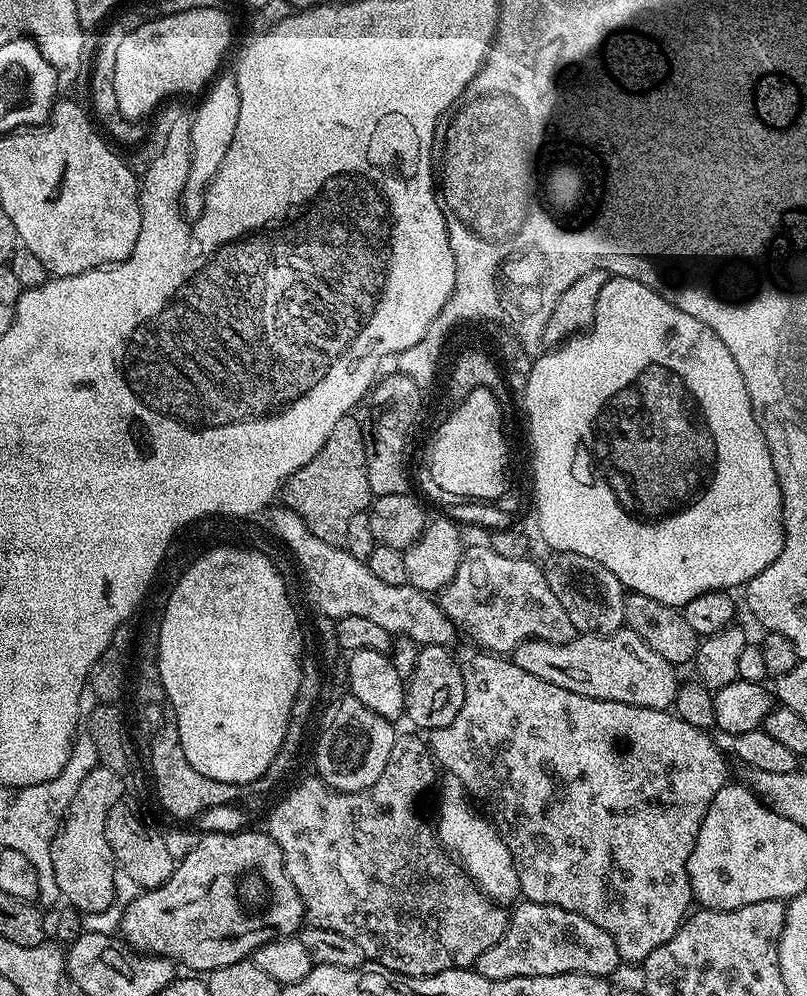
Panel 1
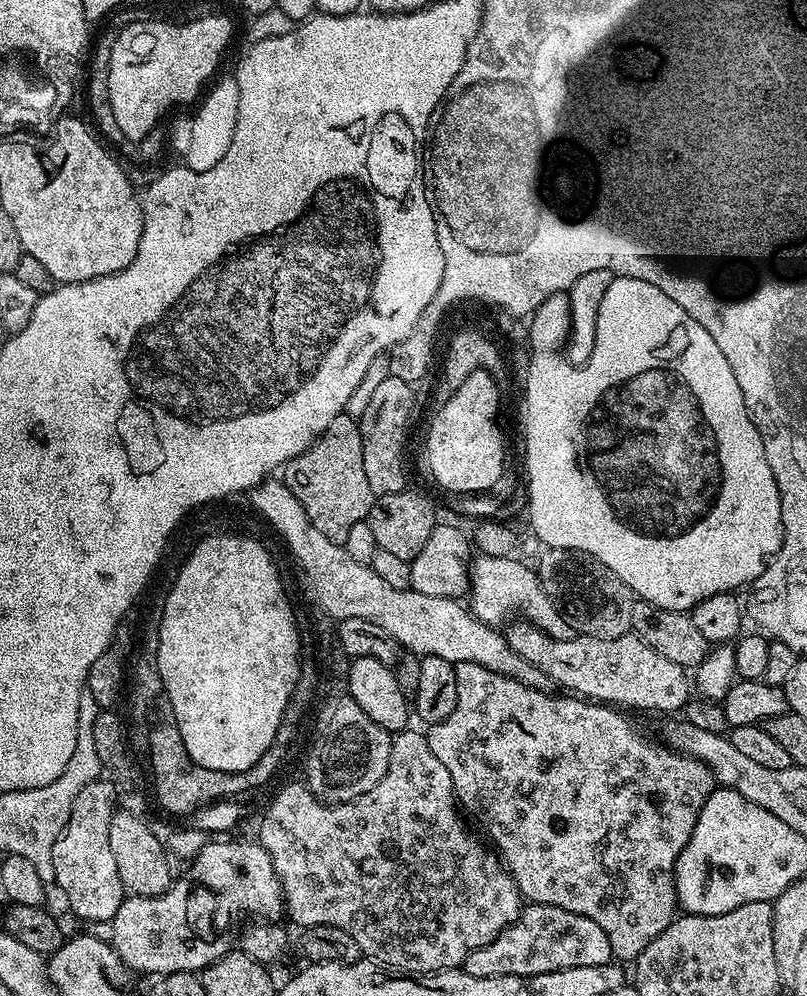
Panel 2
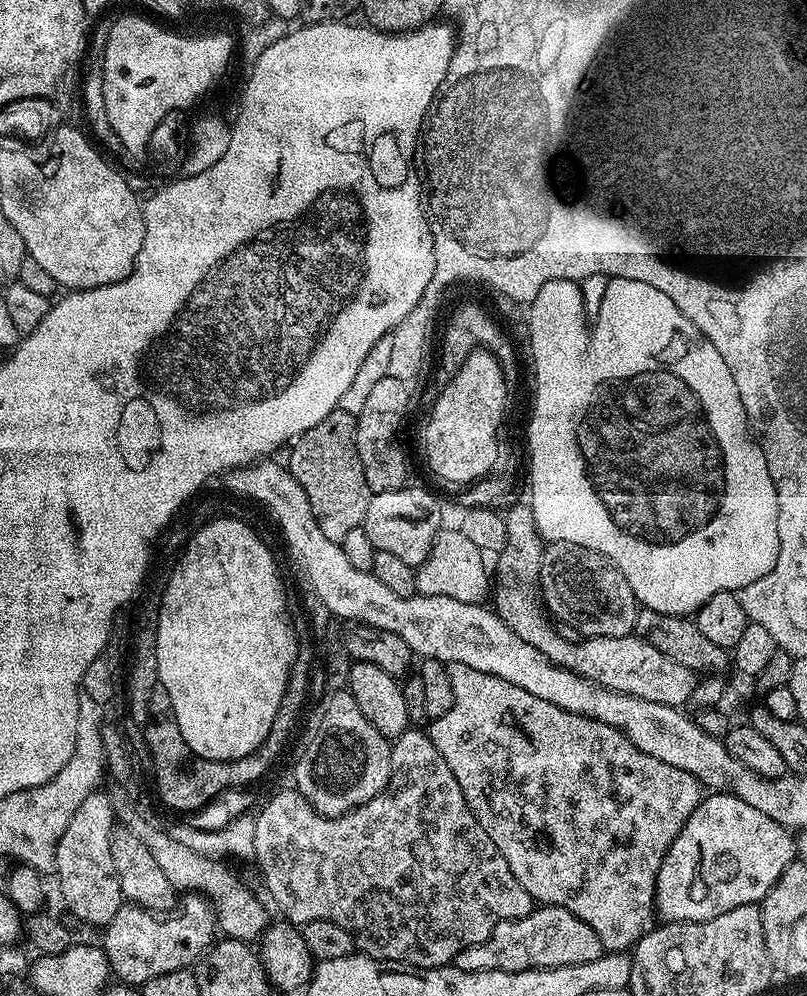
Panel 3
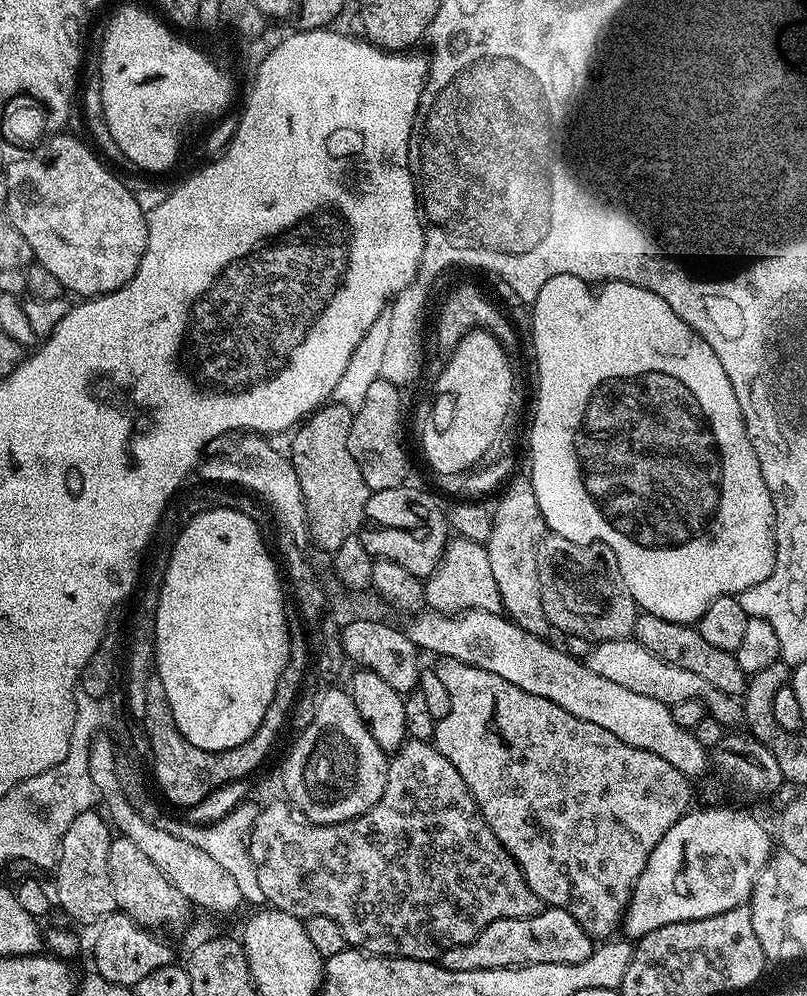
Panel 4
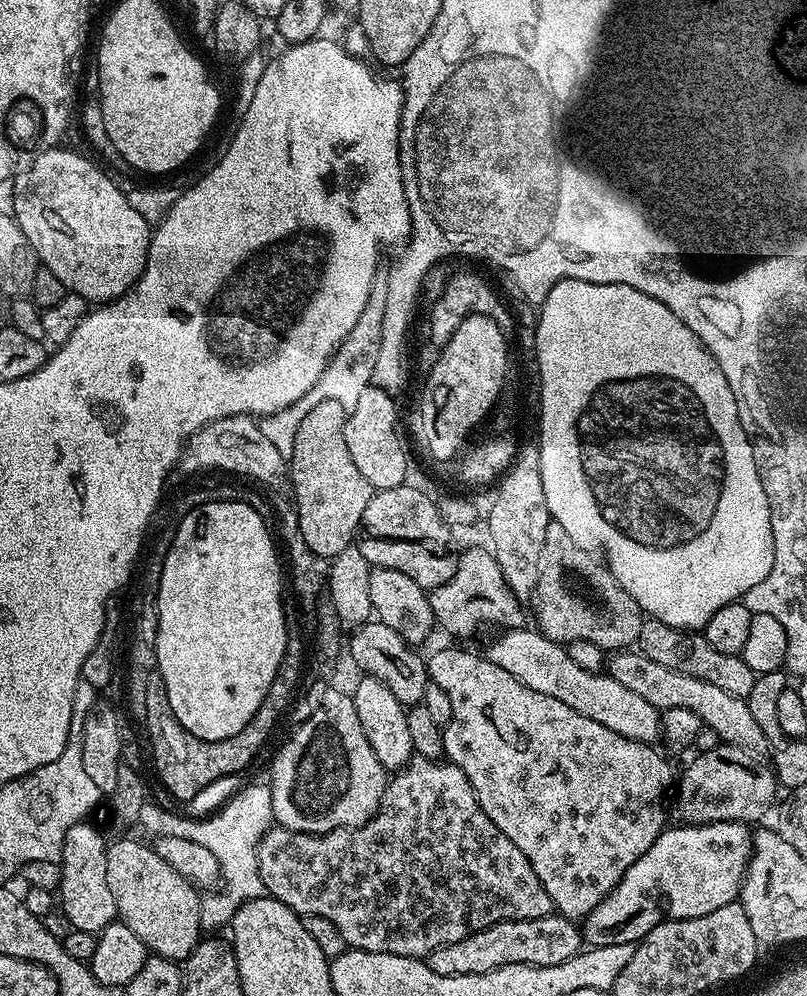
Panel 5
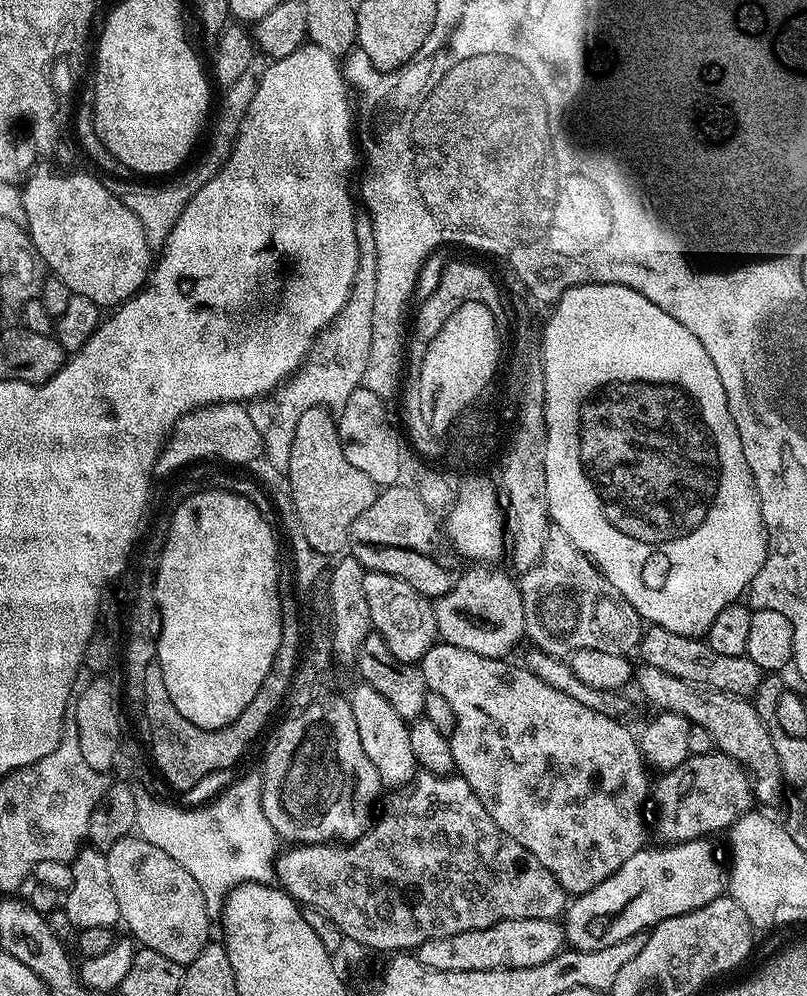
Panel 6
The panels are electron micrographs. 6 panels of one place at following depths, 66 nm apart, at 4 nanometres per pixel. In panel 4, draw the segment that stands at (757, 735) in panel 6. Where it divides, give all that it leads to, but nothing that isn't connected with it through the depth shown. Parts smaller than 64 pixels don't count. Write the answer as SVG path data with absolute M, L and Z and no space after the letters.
M635 638L599 641L588 653L586 663L590 670L594 670L594 674L602 674L602 678L610 678L610 682L618 682L618 686L634 690L634 694L658 698L658 702L669 706L702 698L707 711L718 722L725 726L741 723L742 704L737 697L719 692L717 688L709 688L708 683L691 670L682 670L682 666L670 666L670 662L662 662L662 658L650 654L650 650L646 650Z

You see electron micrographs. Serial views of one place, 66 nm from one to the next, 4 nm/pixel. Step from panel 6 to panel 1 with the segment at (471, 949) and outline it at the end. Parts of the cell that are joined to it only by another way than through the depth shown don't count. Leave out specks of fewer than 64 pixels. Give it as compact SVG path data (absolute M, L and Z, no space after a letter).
M520 902L516 906L516 909L511 909L502 938L498 938L490 950L476 959L474 970L482 974L482 978L505 980L571 972L608 978L616 967L621 967L622 961L618 946L614 946L614 938L610 938L602 926L594 926L590 918L582 918L582 914L562 910L553 904Z

